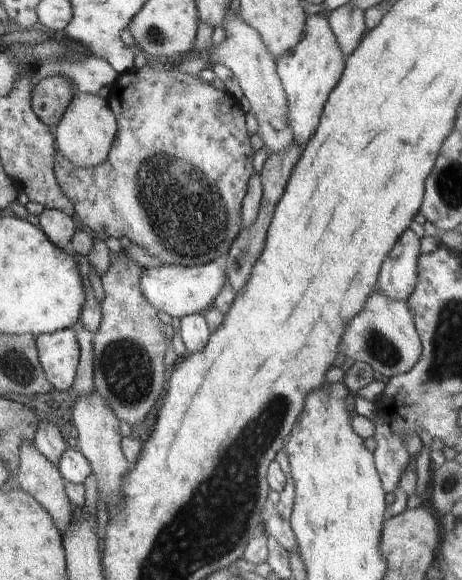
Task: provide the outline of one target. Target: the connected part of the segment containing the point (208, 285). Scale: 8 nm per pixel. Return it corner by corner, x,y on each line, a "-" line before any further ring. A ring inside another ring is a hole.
212,261
203,265
157,265
144,268
139,280
142,296
150,306
158,312
166,312
172,318
181,319
183,316
204,312
212,306
216,295
226,280
222,261

